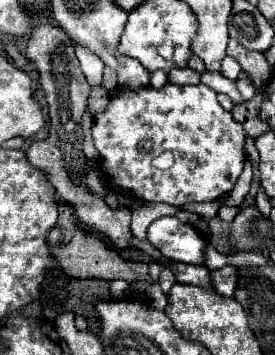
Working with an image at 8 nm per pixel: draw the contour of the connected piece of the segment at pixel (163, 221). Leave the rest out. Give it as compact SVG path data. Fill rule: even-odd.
M159 217L147 229L147 241L167 259L201 265L205 263L207 241L177 217Z

